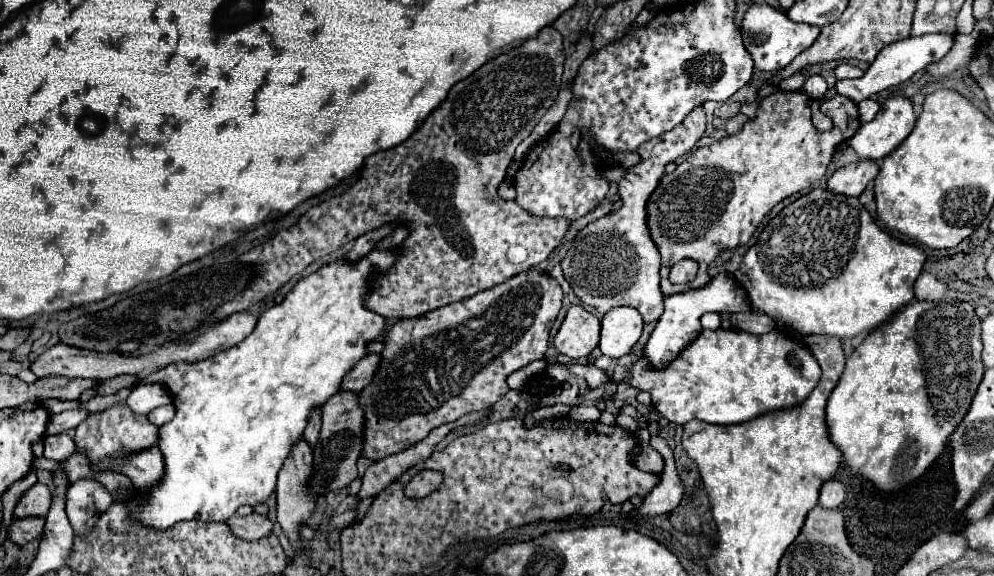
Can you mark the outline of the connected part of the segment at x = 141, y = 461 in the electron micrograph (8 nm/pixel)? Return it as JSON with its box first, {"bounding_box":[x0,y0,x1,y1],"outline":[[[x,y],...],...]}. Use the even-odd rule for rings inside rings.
{"bounding_box":[89,446,163,488],"outline":[[[151,446],[147,450],[123,456],[123,460],[121,460],[121,456],[107,456],[95,464],[89,462],[89,468],[93,472],[107,472],[107,470],[121,472],[135,486],[143,488],[143,486],[159,482],[159,478],[163,474],[163,456],[157,446]]]}

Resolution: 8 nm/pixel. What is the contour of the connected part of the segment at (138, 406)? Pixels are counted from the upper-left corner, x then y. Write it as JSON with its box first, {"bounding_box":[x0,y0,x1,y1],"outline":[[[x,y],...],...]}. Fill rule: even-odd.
{"bounding_box":[127,384,171,414],"outline":[[[163,384],[135,386],[127,398],[127,406],[131,406],[131,410],[137,414],[151,412],[153,408],[163,404],[171,404],[171,394],[167,392],[167,386]]]}

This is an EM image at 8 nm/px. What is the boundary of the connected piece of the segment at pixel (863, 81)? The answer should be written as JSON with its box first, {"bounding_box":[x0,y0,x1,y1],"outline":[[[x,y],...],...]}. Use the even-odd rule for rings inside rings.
{"bounding_box":[835,32,955,102],"outline":[[[935,32],[935,34],[923,34],[923,36],[909,36],[909,38],[901,40],[901,42],[893,42],[889,46],[885,46],[877,54],[875,62],[869,66],[869,70],[861,78],[839,80],[835,84],[835,88],[837,88],[839,94],[849,96],[853,102],[861,102],[861,100],[869,98],[871,94],[877,94],[877,92],[881,92],[881,90],[885,90],[889,86],[897,86],[897,84],[909,80],[913,74],[925,70],[929,64],[939,62],[951,50],[953,42],[955,42],[953,34],[939,34],[939,32]]]}

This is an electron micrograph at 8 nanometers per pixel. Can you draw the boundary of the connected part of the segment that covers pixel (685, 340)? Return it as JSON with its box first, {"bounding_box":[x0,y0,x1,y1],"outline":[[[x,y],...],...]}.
{"bounding_box":[645,272,751,368],"outline":[[[721,272],[717,276],[713,276],[709,280],[709,284],[705,284],[699,290],[691,290],[691,292],[681,292],[681,294],[671,294],[665,296],[665,312],[663,316],[657,320],[657,326],[645,346],[645,356],[651,360],[651,364],[655,368],[663,368],[667,366],[691,340],[695,340],[695,336],[699,336],[701,332],[701,324],[699,318],[705,312],[747,312],[751,308],[749,296],[747,292],[743,292],[743,288],[739,288],[739,282],[735,278],[729,278],[729,274]]]}

